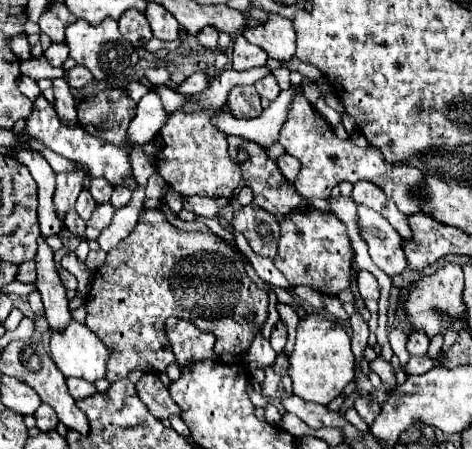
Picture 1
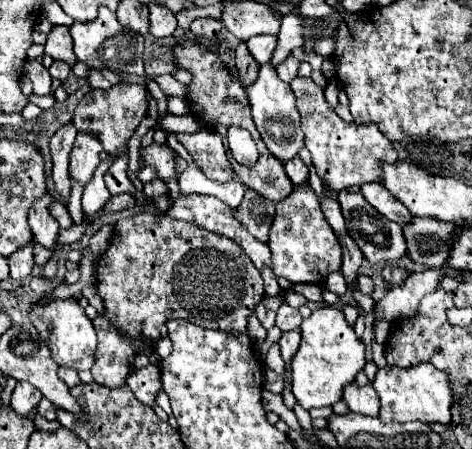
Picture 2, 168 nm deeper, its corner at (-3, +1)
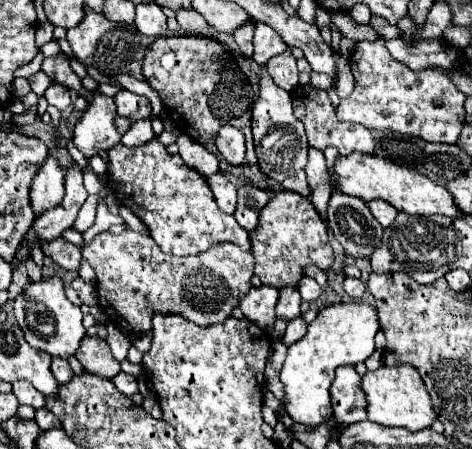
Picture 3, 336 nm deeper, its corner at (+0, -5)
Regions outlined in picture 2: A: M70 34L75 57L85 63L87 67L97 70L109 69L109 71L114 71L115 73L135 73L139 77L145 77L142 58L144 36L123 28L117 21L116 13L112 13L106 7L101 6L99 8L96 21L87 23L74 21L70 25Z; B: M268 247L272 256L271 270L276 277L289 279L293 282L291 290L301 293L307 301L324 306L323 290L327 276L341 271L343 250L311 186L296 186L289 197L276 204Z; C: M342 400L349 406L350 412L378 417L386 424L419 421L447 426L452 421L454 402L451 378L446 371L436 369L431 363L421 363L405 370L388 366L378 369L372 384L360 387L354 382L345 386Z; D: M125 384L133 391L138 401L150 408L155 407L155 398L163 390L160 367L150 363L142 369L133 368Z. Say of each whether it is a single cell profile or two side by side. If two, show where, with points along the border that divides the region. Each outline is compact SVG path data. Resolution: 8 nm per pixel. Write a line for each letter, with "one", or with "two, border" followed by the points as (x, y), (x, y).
A: one
B: two, border (293, 284), (296, 282), (308, 282), (323, 286)
C: two, border (372, 384), (379, 400), (378, 416)
D: one

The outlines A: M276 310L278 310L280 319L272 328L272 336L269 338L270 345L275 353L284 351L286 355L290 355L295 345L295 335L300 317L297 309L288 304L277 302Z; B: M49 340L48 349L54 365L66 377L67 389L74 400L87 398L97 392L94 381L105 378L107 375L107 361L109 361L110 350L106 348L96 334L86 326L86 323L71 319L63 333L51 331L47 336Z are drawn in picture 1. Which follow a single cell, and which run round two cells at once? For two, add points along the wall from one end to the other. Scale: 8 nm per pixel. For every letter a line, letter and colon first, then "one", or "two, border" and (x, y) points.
A: two, border (279, 320), (284, 324), (287, 334), (283, 350)
B: two, border (66, 377), (78, 377), (93, 383)

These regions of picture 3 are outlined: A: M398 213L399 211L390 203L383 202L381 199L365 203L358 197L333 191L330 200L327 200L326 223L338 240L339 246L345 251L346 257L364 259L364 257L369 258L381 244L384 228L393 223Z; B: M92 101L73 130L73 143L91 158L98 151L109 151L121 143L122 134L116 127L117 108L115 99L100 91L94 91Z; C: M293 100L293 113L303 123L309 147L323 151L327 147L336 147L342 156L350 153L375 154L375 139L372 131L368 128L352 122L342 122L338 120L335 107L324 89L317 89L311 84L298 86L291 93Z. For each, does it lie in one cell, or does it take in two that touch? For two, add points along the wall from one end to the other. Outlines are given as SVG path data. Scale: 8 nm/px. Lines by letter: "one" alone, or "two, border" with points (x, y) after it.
A: two, border (367, 203), (369, 211), (383, 228)
B: one
C: one

